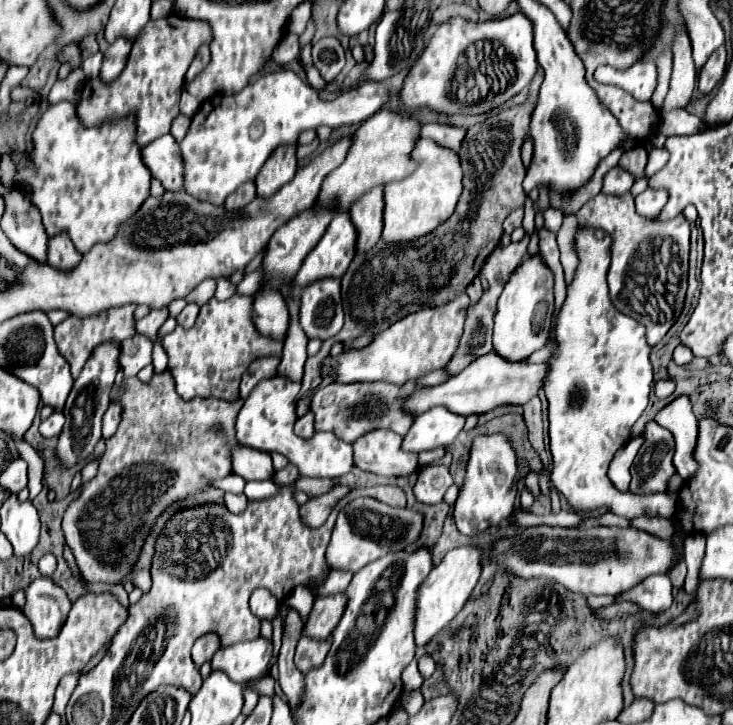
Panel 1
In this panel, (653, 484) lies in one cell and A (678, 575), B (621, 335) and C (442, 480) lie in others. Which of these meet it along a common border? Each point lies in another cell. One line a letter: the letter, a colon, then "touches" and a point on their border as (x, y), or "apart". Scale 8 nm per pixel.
A: apart
B: touches (644, 495)
C: apart

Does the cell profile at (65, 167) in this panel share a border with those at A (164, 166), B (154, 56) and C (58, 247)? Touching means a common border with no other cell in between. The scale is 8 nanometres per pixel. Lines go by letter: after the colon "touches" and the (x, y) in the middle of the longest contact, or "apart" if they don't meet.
A: touches (144, 163)
B: touches (111, 118)
C: touches (70, 240)

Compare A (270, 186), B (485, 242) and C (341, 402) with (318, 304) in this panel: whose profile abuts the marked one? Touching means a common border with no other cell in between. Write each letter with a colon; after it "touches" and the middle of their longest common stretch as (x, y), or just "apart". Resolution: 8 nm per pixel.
A: apart
B: touches (342, 312)
C: apart

